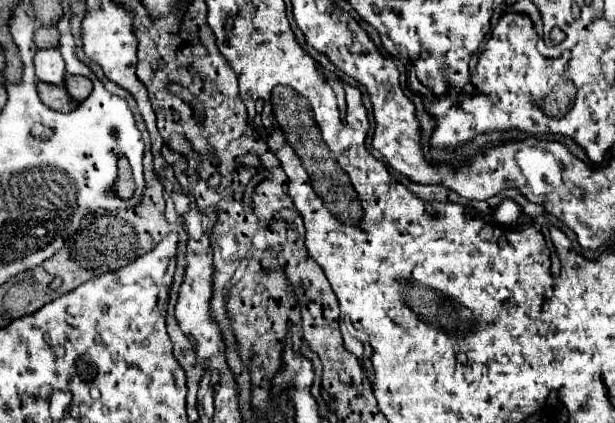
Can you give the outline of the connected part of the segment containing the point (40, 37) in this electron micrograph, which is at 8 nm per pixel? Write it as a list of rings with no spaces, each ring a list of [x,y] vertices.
[[[40,27],[34,35],[34,43],[38,49],[52,49],[60,45],[60,33],[56,27]]]

